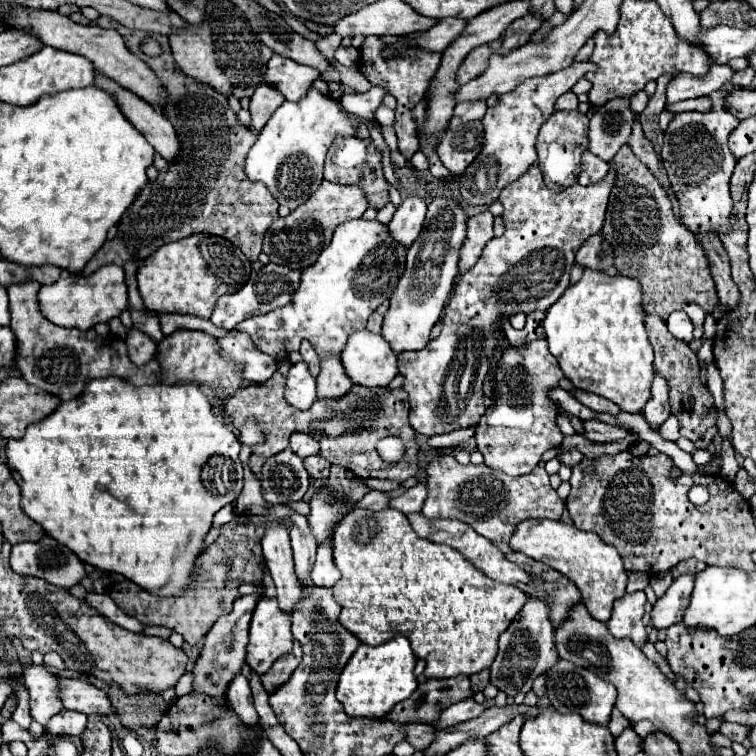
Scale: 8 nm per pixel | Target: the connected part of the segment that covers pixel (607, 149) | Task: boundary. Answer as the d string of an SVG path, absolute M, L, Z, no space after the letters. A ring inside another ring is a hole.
M614 99L598 107L590 119L590 153L610 161L628 141L634 123L634 113L628 109L628 99Z

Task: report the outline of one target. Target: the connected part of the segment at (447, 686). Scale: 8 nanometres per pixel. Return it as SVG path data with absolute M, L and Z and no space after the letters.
M430 679L410 695L410 699L402 701L392 713L386 715L386 719L400 721L400 723L434 723L442 709L446 709L450 703L458 703L462 699L468 699L472 695L470 691L470 679Z

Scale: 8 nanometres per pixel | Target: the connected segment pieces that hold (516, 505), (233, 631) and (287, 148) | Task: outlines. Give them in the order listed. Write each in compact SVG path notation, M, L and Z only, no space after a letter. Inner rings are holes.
M442 455L434 457L426 467L426 489L428 497L422 507L422 513L426 517L446 517L464 521L492 543L508 543L516 525L526 519L560 519L566 507L564 501L550 487L548 473L542 465L538 465L530 475L510 481L508 475L494 473L494 469L484 463L460 465L454 455ZM494 483L502 483L504 497L494 497Z
M252 593L252 595L244 595L244 597L236 599L232 613L222 615L222 619L218 619L214 623L214 627L208 631L208 635L204 639L204 647L200 651L200 657L192 669L192 675L194 675L192 693L210 695L214 699L214 703L218 703L218 705L226 703L226 699L224 699L226 687L230 685L230 679L234 679L234 675L238 675L242 671L242 665L244 665L248 627L250 627L250 619L252 619L258 599L260 599L260 593Z
M310 89L300 101L296 101L296 103L284 101L274 111L274 115L268 119L268 123L262 129L262 133L258 135L256 145L250 149L250 153L246 157L244 171L246 171L246 175L248 175L250 181L262 181L270 189L270 193L276 197L276 201L280 205L296 209L298 205L302 205L320 187L326 153L328 153L332 141L336 137L342 137L342 135L352 135L352 137L362 137L362 139L368 137L370 139L364 121L348 117L330 95L324 95L318 89Z

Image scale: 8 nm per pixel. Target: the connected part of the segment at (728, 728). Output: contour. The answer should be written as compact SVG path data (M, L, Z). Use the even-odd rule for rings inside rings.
M722 723L720 733L730 737L734 743L742 743L744 737L748 735L748 727L746 725L738 725L738 723Z

